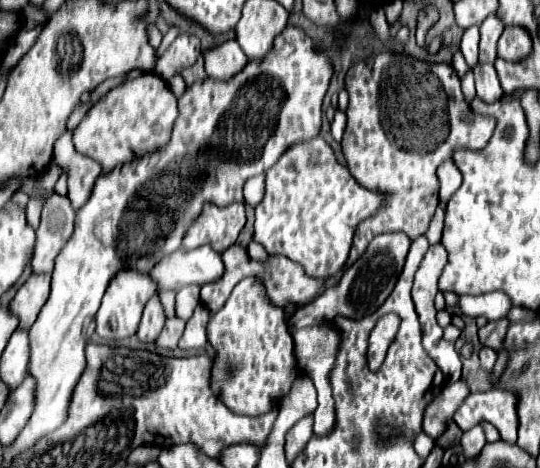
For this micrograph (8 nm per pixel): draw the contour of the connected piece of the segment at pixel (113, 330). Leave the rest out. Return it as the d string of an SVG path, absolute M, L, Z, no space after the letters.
M122 268L114 274L114 278L110 280L110 286L102 298L102 306L96 312L96 332L102 338L128 338L132 334L136 334L138 330L138 322L144 310L144 304L156 294L156 286L150 280L148 274L132 270L132 268Z

